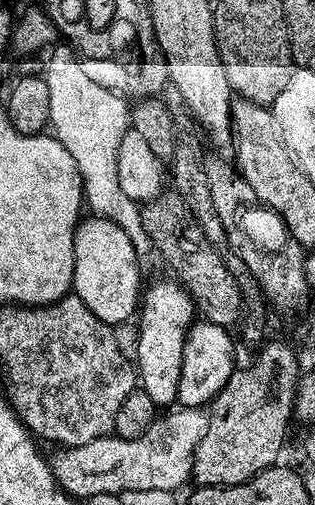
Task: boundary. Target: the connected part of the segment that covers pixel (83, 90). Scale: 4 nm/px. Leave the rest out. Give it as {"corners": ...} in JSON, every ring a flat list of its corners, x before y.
{"corners":[[69,45,57,46,49,51,50,58,45,63,44,71,48,84,49,129,53,137,64,144,68,152,72,152,72,160,76,160,76,168,82,177,84,202,89,213,118,224,135,246,136,254,145,256,146,253,151,253,152,247,148,232,144,232,139,203,123,191,117,176,117,158,122,138,131,125,127,99,87,77,77,53]]}

